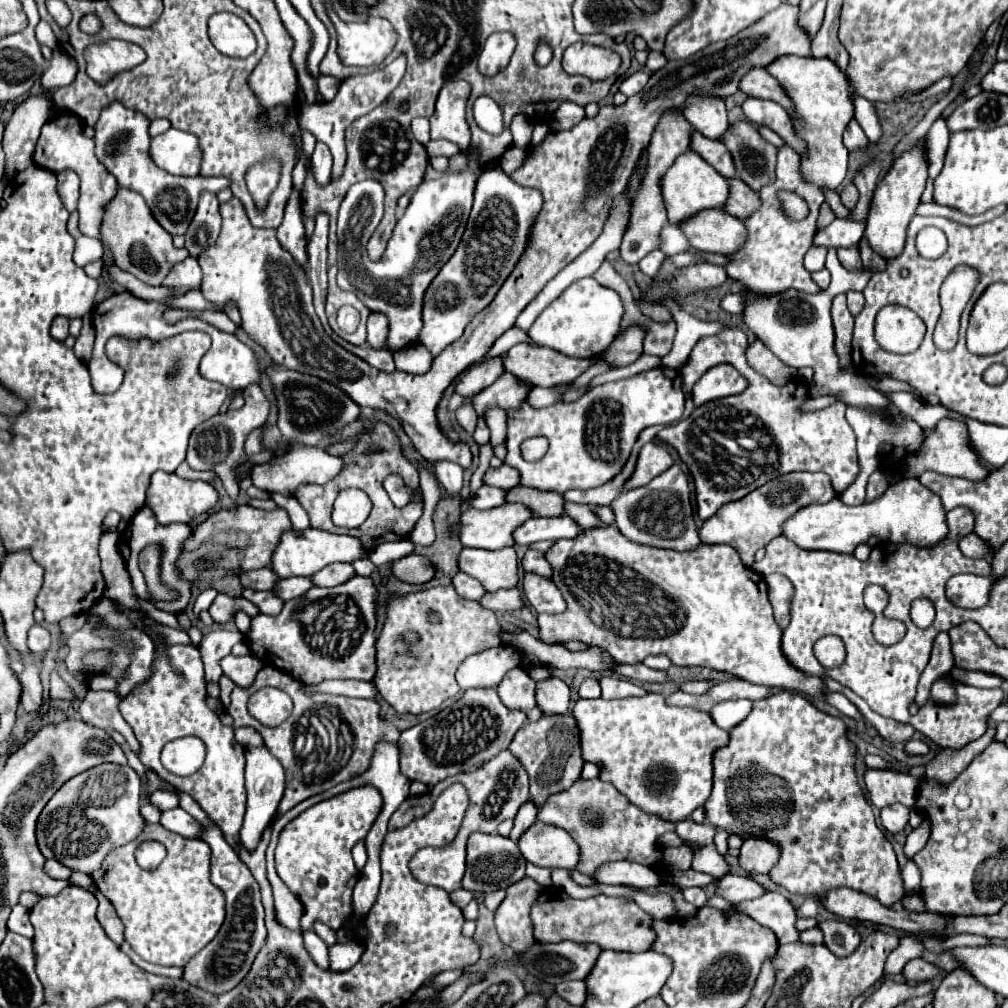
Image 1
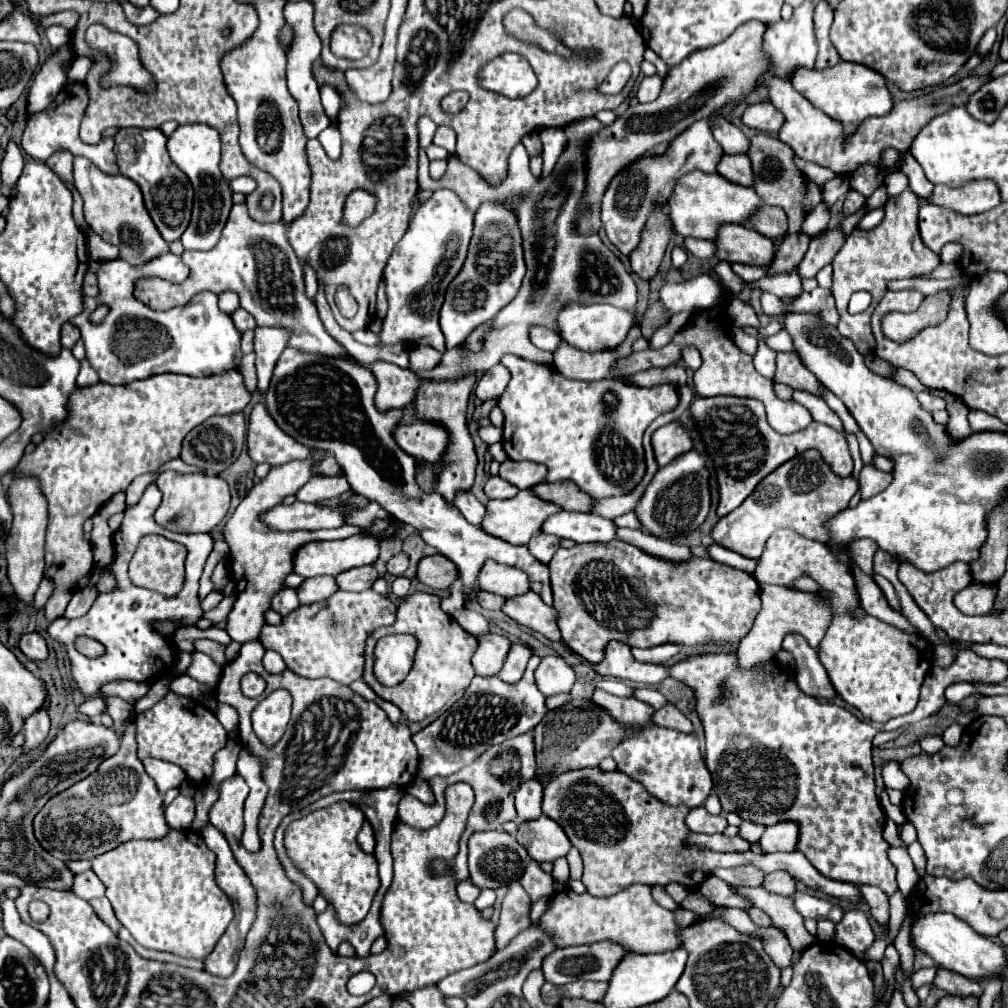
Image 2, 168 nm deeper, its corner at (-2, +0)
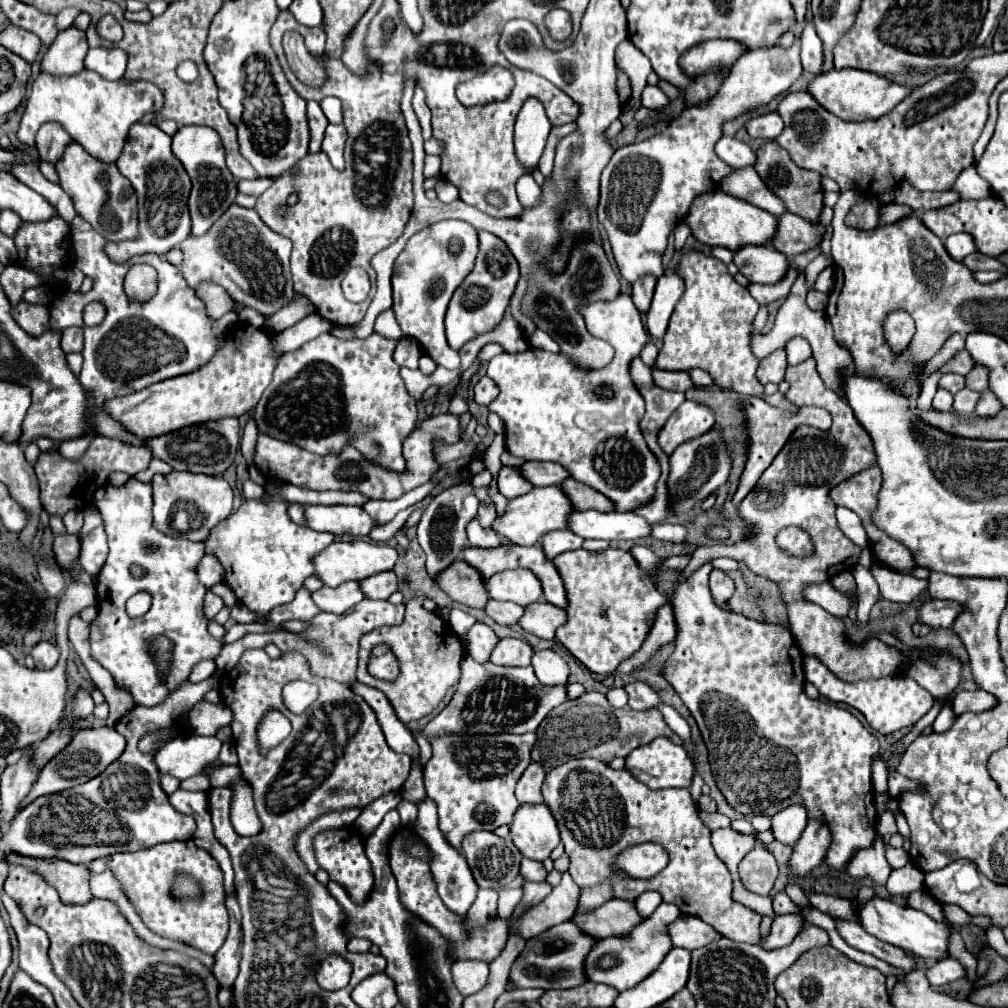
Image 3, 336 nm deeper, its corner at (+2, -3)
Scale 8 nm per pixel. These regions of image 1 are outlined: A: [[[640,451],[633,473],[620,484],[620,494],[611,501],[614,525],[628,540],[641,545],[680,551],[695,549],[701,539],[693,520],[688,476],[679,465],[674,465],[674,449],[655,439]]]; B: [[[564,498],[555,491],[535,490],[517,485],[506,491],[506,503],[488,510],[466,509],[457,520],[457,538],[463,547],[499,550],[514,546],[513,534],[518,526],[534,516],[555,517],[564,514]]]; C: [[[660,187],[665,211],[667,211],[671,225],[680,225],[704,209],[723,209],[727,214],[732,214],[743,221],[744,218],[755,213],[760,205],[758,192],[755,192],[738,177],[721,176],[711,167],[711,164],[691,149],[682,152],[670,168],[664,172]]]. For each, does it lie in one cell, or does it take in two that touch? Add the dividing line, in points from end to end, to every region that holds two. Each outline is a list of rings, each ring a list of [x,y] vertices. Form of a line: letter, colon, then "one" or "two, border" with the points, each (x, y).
A: two, border (673, 465), (640, 487), (621, 490)
B: two, border (506, 503), (520, 503), (525, 505), (534, 514)
C: two, border (728, 178), (726, 181), (729, 190), (725, 203), (722, 206), (723, 208)

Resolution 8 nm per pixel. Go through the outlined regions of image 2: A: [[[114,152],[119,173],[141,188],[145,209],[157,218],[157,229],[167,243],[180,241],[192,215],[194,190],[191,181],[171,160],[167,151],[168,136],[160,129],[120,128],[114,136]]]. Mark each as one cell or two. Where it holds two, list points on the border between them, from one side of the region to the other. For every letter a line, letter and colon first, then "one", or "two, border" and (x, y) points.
A: one

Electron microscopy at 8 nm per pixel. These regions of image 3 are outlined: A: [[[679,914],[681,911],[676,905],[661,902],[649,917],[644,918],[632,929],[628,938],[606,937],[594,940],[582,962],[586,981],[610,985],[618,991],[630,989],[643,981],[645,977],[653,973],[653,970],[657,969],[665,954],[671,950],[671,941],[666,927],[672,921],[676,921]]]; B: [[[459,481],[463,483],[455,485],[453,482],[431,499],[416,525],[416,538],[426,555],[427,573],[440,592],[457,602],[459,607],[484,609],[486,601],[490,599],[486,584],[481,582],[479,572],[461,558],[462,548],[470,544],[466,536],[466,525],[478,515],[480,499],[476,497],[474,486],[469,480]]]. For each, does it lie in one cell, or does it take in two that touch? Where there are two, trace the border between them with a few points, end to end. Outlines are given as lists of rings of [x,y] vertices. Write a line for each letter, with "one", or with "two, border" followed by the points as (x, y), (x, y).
A: one
B: two, border (460, 558), (453, 560), (432, 578)

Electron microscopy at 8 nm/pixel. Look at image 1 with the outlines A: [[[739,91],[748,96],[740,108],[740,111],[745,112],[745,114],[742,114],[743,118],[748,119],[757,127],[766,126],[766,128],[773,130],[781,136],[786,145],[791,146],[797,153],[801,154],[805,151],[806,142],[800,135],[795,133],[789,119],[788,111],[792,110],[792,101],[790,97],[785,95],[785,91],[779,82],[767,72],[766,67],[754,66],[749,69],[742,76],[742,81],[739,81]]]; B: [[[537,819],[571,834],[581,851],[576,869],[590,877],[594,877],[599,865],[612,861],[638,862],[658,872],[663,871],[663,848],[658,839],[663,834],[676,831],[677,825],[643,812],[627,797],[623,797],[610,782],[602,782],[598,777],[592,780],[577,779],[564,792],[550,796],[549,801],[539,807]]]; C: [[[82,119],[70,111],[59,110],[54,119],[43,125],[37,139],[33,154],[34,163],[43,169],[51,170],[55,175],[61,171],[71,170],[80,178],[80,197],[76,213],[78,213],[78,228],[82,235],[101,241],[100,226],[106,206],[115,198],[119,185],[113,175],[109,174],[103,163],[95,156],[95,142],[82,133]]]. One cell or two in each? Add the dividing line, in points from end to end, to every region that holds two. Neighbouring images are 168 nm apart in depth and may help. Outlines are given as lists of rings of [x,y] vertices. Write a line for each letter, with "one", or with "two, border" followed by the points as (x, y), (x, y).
A: two, border (748, 97), (761, 97), (776, 101), (787, 111)
B: one
C: one

